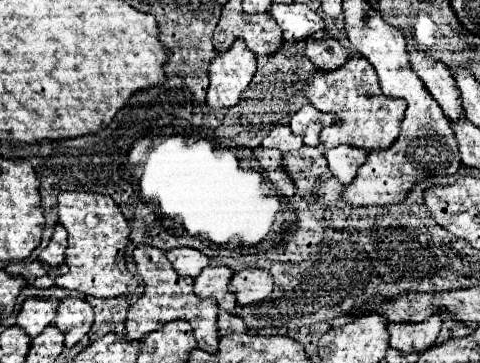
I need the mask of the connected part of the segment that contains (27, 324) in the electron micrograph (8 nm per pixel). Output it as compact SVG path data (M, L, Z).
M25 299L17 315L17 325L29 337L37 337L45 327L53 325L57 307L57 299Z

